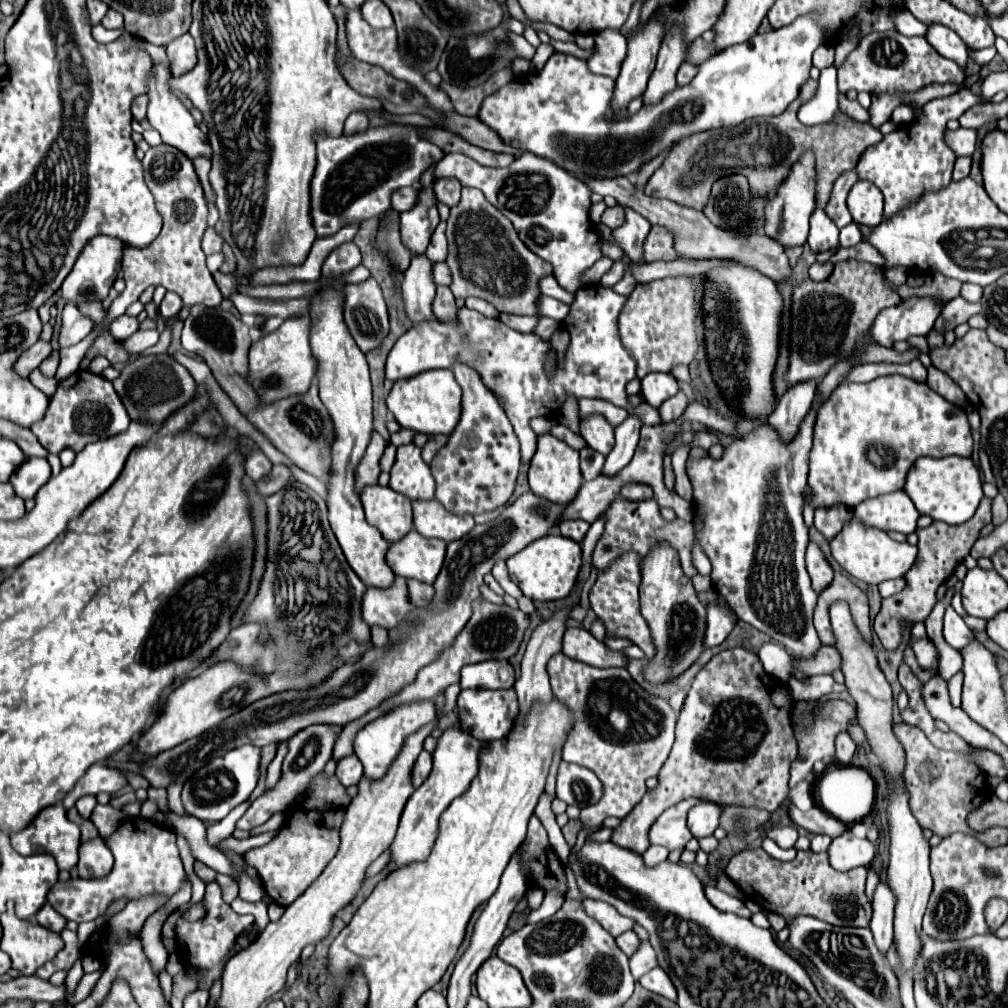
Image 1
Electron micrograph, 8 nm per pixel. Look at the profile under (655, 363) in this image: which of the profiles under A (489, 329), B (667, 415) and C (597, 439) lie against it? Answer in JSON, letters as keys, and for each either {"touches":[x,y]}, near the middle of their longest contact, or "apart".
{"A":{"touches":[623,342]},"B":"apart","C":"apart"}

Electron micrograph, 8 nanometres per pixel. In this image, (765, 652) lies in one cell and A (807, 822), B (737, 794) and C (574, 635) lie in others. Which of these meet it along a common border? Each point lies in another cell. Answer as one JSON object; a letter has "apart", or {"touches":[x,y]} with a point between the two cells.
{"A":"apart","B":{"touches":[766,671]},"C":"apart"}

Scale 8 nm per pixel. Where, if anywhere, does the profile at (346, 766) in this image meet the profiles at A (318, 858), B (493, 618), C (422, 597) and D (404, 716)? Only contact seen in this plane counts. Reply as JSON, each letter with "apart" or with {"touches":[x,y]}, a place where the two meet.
{"A":{"touches":[339,781]},"B":{"touches":[345,755]},"C":"apart","D":{"touches":[360,762]}}

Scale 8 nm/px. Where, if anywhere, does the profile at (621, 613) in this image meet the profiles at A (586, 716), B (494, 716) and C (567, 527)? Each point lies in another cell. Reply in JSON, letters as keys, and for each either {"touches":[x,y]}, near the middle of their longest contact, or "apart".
{"A":"apart","B":"apart","C":"apart"}

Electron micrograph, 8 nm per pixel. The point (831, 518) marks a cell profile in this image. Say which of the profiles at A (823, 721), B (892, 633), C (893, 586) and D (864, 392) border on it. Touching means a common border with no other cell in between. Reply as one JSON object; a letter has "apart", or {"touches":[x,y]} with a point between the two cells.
{"A":"apart","B":"apart","C":"apart","D":{"touches":[833,506]}}

